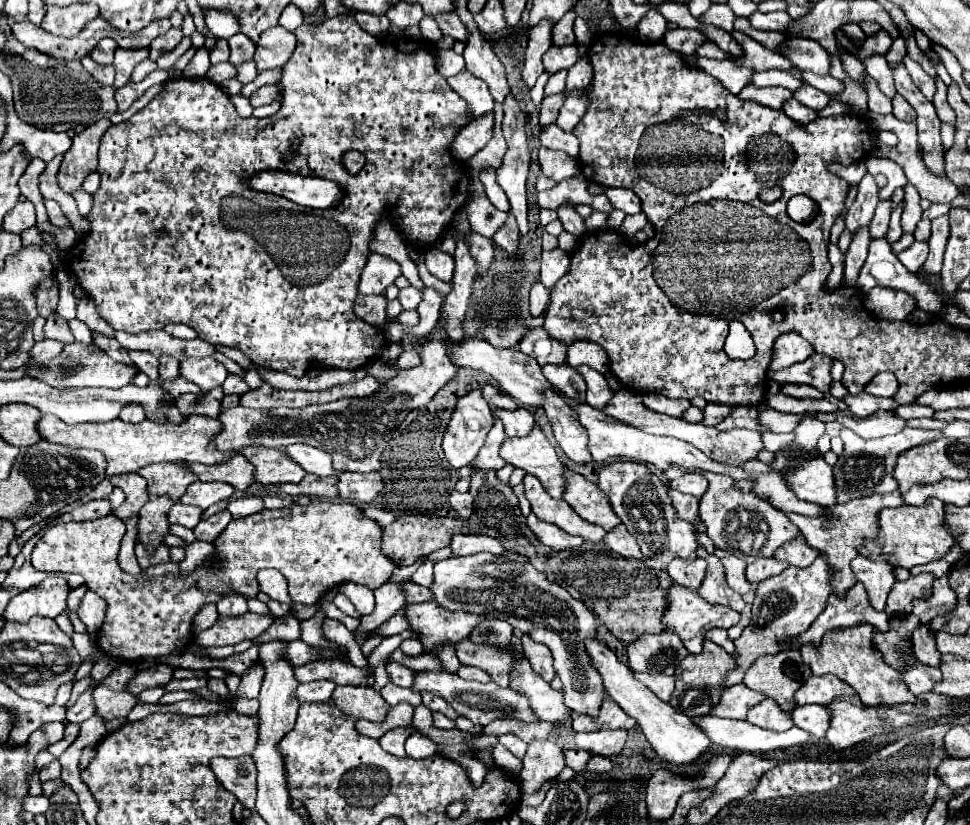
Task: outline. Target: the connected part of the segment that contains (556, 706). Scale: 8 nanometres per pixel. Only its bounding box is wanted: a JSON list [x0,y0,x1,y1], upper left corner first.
[509,660,571,724]

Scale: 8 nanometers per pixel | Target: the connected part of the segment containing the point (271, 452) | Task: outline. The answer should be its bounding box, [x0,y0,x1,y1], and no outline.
[241,446,307,484]

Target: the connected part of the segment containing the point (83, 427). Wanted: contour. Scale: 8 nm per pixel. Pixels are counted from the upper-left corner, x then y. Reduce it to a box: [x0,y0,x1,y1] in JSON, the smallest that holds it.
[39,414,239,476]

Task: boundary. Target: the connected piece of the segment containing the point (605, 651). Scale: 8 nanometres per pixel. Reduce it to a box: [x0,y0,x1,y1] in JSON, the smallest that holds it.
[585,640,711,766]

